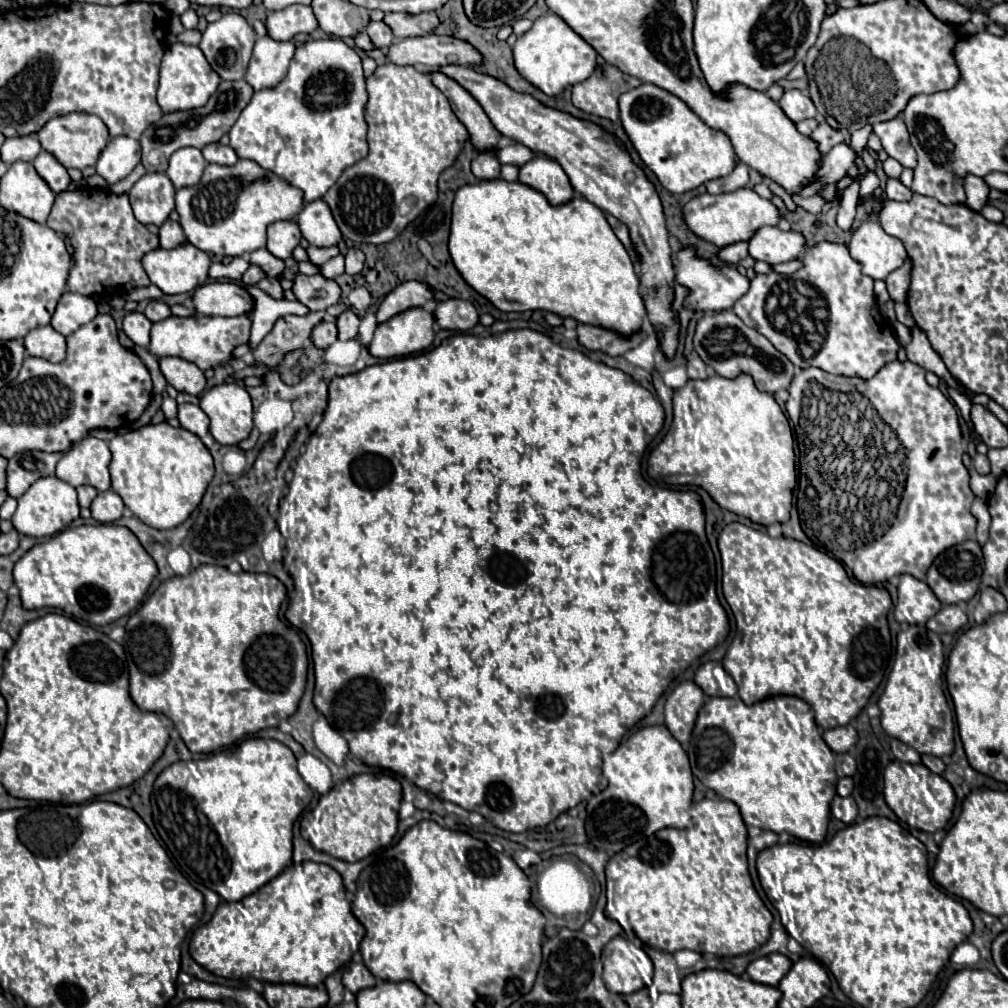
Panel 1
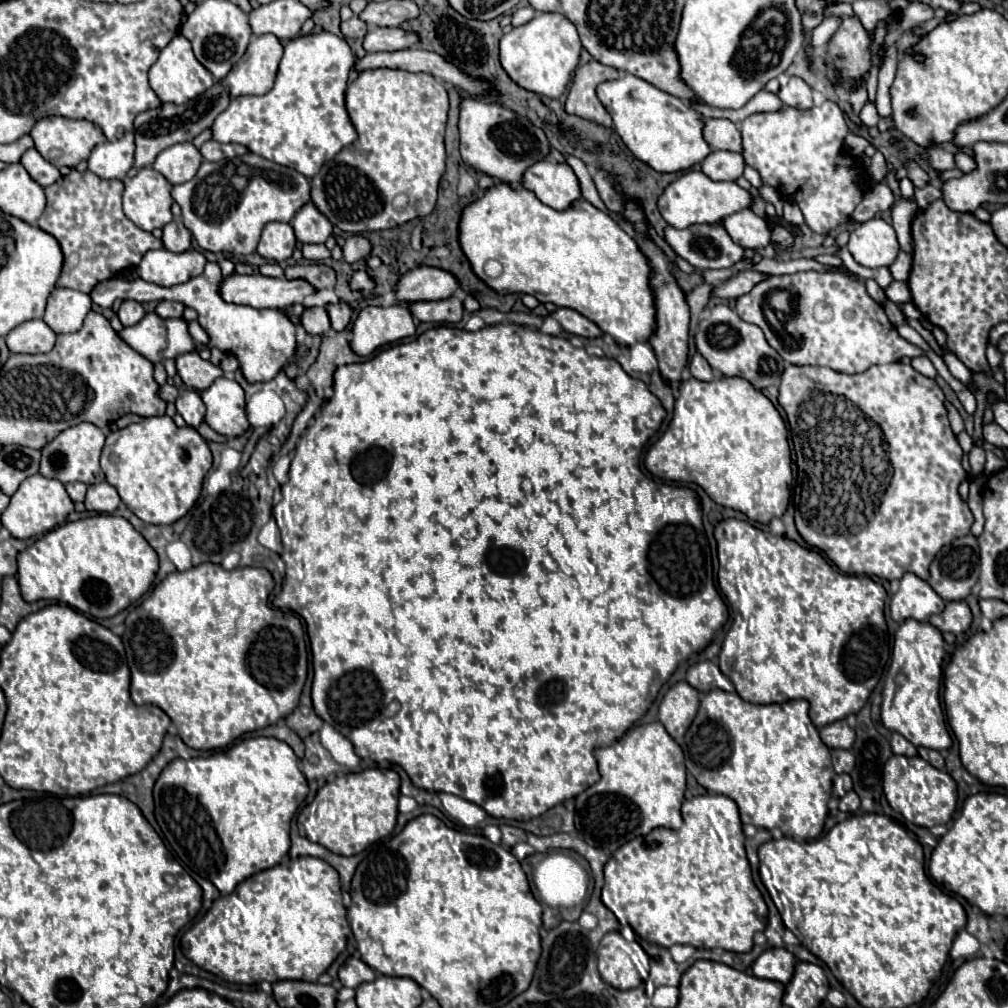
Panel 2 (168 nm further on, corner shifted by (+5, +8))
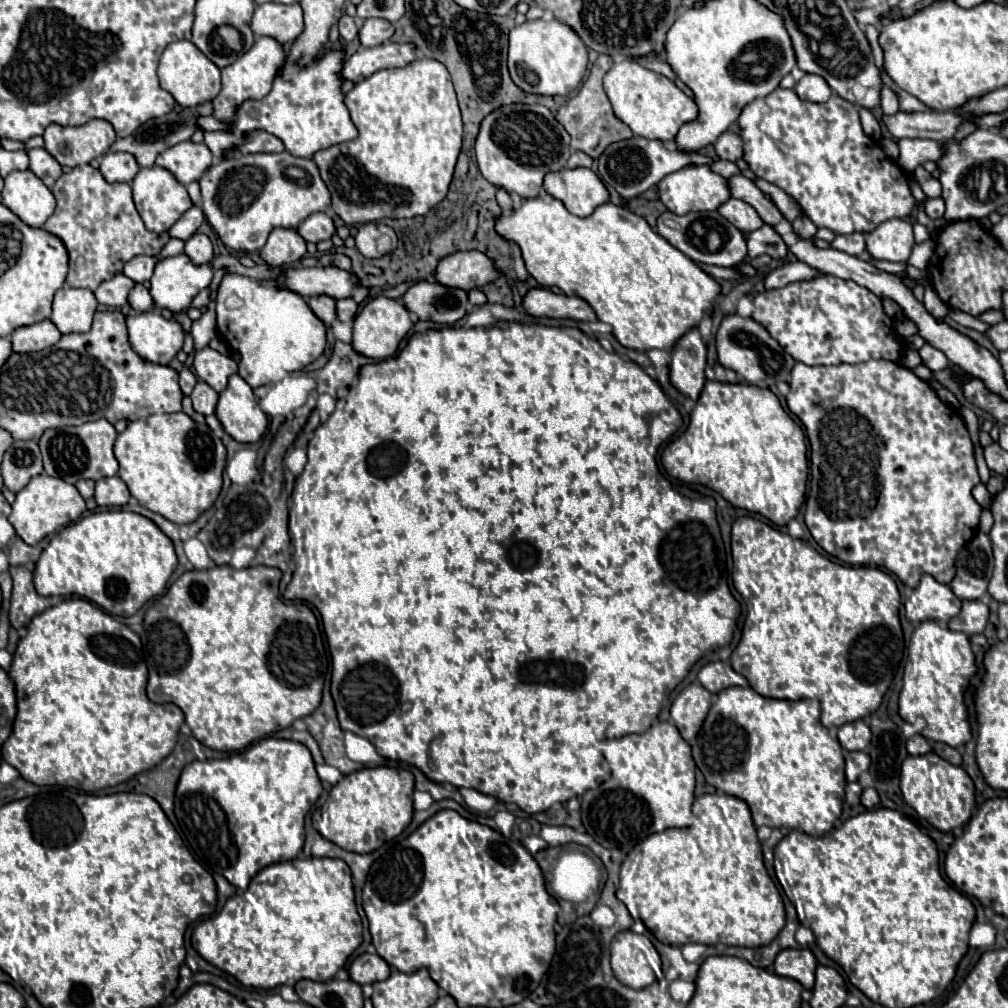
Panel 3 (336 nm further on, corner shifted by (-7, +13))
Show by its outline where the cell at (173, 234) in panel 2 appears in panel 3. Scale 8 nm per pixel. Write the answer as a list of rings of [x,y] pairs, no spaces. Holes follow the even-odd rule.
[[[193,234],[191,238],[185,240],[185,254],[195,262],[195,264],[205,264],[213,256],[213,246],[211,240],[205,234]]]

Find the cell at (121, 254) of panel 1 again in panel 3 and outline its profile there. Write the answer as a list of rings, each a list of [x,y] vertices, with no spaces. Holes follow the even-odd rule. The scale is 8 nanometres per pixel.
[[[81,164],[73,168],[69,174],[63,174],[55,186],[53,186],[53,196],[57,200],[57,208],[53,216],[43,224],[43,228],[57,238],[63,240],[67,252],[69,252],[69,276],[67,284],[75,288],[89,288],[97,290],[97,286],[117,272],[123,270],[123,266],[133,258],[133,256],[157,256],[163,246],[169,240],[167,232],[155,234],[145,228],[139,212],[135,210],[133,198],[131,198],[131,186],[127,182],[107,182],[103,174],[93,168],[91,164]]]

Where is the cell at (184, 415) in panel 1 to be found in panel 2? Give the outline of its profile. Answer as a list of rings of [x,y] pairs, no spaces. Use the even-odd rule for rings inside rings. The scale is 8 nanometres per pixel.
[[[183,389],[179,393],[175,405],[177,405],[177,413],[185,419],[187,425],[191,425],[191,427],[199,427],[201,425],[201,421],[205,417],[205,405],[203,405],[203,401],[201,401],[197,391]]]

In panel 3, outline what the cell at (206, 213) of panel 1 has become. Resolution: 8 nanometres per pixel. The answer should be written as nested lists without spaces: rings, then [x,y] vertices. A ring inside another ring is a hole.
[[[289,152],[281,154],[237,154],[233,158],[223,158],[221,162],[207,168],[207,172],[199,178],[201,196],[203,196],[203,214],[221,238],[221,242],[233,250],[261,250],[267,242],[267,236],[273,228],[297,228],[301,220],[309,214],[323,212],[329,202],[331,194],[319,176],[319,170],[311,158],[297,158]],[[255,234],[257,240],[251,242],[249,236]]]

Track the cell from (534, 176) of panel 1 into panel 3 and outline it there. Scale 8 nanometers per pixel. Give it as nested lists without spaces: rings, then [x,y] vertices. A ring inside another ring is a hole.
[[[563,168],[559,172],[549,172],[543,186],[575,216],[589,216],[599,204],[609,200],[607,188],[589,168]]]

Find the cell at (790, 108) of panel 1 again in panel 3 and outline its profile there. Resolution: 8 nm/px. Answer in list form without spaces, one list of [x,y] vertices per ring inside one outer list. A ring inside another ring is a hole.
[[[805,74],[797,82],[795,92],[801,100],[807,100],[807,102],[827,102],[831,96],[829,84],[821,76],[815,76],[815,74]]]

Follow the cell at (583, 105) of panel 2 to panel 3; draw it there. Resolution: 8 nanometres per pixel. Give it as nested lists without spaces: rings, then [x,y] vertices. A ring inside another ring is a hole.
[[[601,54],[591,72],[589,72],[589,78],[585,80],[585,84],[581,86],[581,90],[569,100],[565,102],[559,112],[557,112],[557,120],[559,124],[569,132],[571,136],[571,148],[573,150],[581,150],[585,154],[589,154],[593,160],[597,160],[603,150],[613,144],[613,142],[621,142],[621,140],[629,140],[633,134],[631,130],[627,128],[627,124],[623,124],[615,114],[613,114],[613,108],[611,108],[611,102],[603,90],[603,76],[607,74],[607,70],[613,66],[613,60],[611,56],[607,54]]]

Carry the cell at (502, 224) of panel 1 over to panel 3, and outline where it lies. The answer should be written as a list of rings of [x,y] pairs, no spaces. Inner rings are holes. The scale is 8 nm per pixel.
[[[541,196],[521,200],[509,216],[495,216],[495,232],[521,248],[521,256],[527,272],[537,280],[539,286],[557,286],[567,296],[583,298],[601,322],[613,326],[615,338],[633,350],[671,350],[673,344],[693,326],[699,324],[703,310],[711,310],[719,284],[707,276],[691,258],[673,248],[665,238],[655,234],[651,226],[637,214],[623,206],[605,202],[595,208],[587,218],[571,214],[565,204],[557,198],[545,202]]]

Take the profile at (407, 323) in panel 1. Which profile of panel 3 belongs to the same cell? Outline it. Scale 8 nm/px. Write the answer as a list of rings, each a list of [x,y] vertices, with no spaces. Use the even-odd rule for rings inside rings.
[[[379,296],[375,300],[371,300],[361,314],[355,316],[353,320],[353,348],[367,356],[367,358],[375,358],[375,360],[383,360],[395,354],[401,338],[413,328],[413,320],[411,320],[411,312],[407,310],[405,304]]]

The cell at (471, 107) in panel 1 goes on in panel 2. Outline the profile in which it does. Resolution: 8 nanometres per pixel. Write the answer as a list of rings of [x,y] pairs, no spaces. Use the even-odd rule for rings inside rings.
[[[465,99],[461,103],[459,131],[463,161],[475,171],[511,185],[511,189],[521,187],[521,179],[527,167],[547,159],[551,153],[551,145],[543,129],[535,127],[525,115],[519,115],[513,109],[497,103]]]

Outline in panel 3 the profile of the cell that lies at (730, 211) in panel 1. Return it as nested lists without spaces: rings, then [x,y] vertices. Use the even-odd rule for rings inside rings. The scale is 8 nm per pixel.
[[[709,164],[681,168],[681,170],[665,176],[659,182],[657,188],[659,188],[661,202],[673,214],[677,214],[677,216],[685,216],[689,212],[709,212],[709,210],[717,210],[721,204],[725,204],[731,198],[731,188],[727,184],[727,178],[715,174]]]

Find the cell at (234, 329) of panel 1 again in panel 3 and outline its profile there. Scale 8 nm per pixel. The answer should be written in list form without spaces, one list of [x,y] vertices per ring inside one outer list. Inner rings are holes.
[[[159,310],[127,316],[127,330],[135,352],[155,364],[169,364],[183,348],[183,326],[161,316]]]

